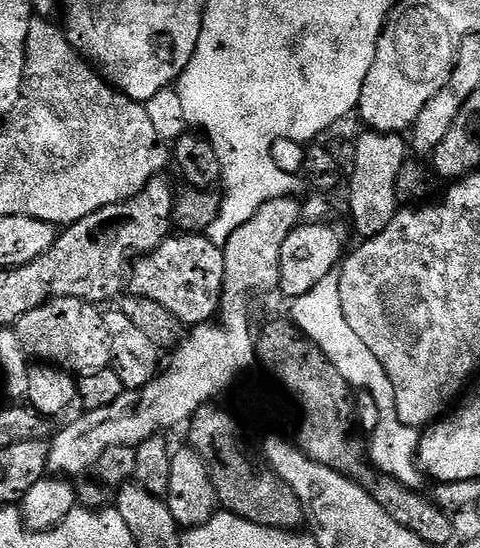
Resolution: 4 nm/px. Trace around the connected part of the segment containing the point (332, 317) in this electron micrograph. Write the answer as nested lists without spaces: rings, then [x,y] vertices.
[[[337,273],[324,276],[324,280],[320,280],[320,284],[316,284],[316,288],[312,288],[312,292],[293,299],[292,306],[294,306],[294,315],[292,315],[294,325],[322,351],[322,355],[344,375],[351,387],[366,386],[367,392],[376,401],[382,402],[379,404],[378,410],[380,413],[386,414],[386,419],[379,424],[378,431],[375,432],[374,439],[370,442],[370,458],[374,461],[375,468],[380,473],[395,478],[398,481],[395,483],[399,487],[413,487],[414,477],[419,477],[420,474],[419,467],[412,464],[418,456],[419,431],[413,426],[405,426],[398,419],[398,409],[394,403],[396,392],[392,388],[392,380],[388,380],[388,372],[384,372],[380,360],[376,360],[376,356],[372,356],[368,344],[364,344],[364,340],[360,340],[360,336],[356,336],[356,332],[352,332],[348,320],[344,320],[344,308],[340,304],[340,284]]]

